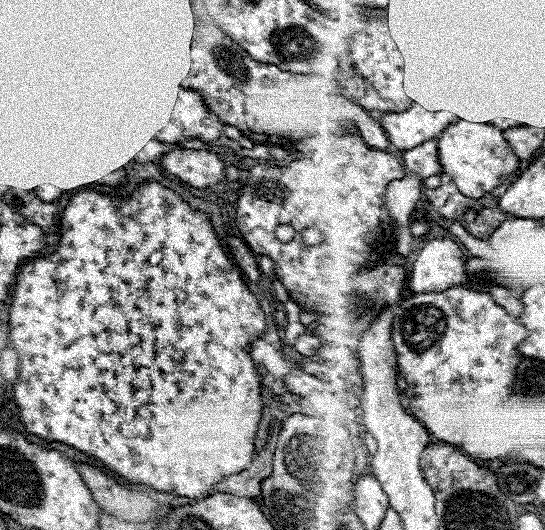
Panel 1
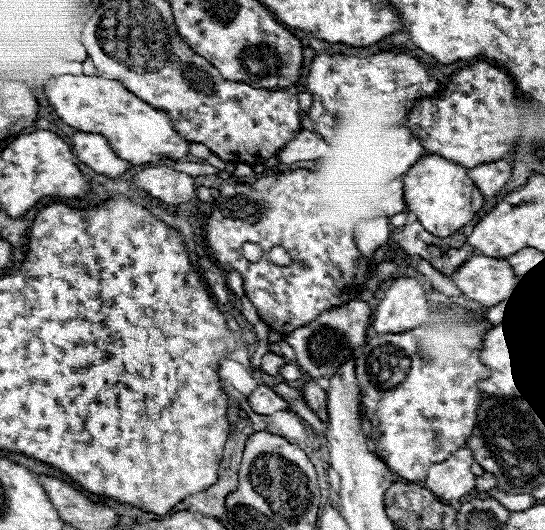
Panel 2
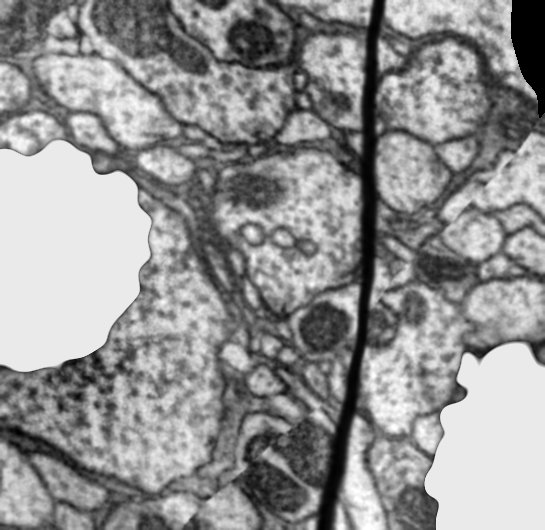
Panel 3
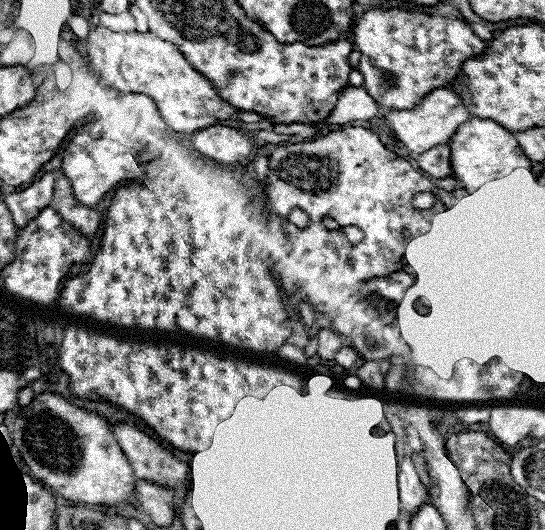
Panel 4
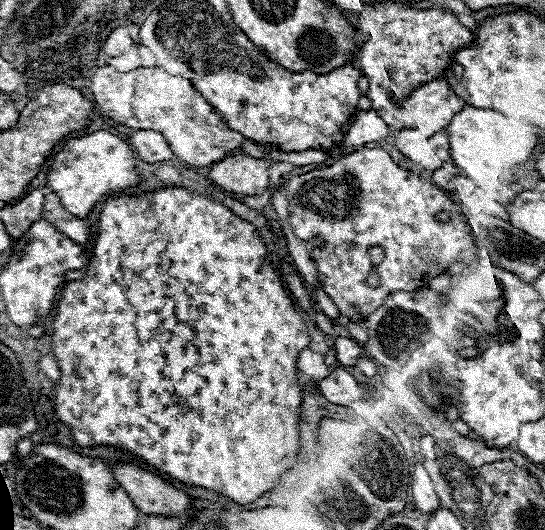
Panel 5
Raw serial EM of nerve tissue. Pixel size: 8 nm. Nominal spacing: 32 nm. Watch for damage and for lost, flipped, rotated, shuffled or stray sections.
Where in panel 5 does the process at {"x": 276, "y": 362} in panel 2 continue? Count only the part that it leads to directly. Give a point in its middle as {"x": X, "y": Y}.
{"x": 348, "y": 352}

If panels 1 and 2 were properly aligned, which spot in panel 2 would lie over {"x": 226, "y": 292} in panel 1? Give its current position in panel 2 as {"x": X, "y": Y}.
{"x": 195, "y": 310}

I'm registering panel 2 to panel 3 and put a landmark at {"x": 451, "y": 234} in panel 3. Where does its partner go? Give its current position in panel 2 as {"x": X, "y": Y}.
{"x": 462, "y": 278}

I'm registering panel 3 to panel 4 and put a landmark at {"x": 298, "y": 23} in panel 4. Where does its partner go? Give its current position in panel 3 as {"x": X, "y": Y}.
{"x": 237, "y": 43}

